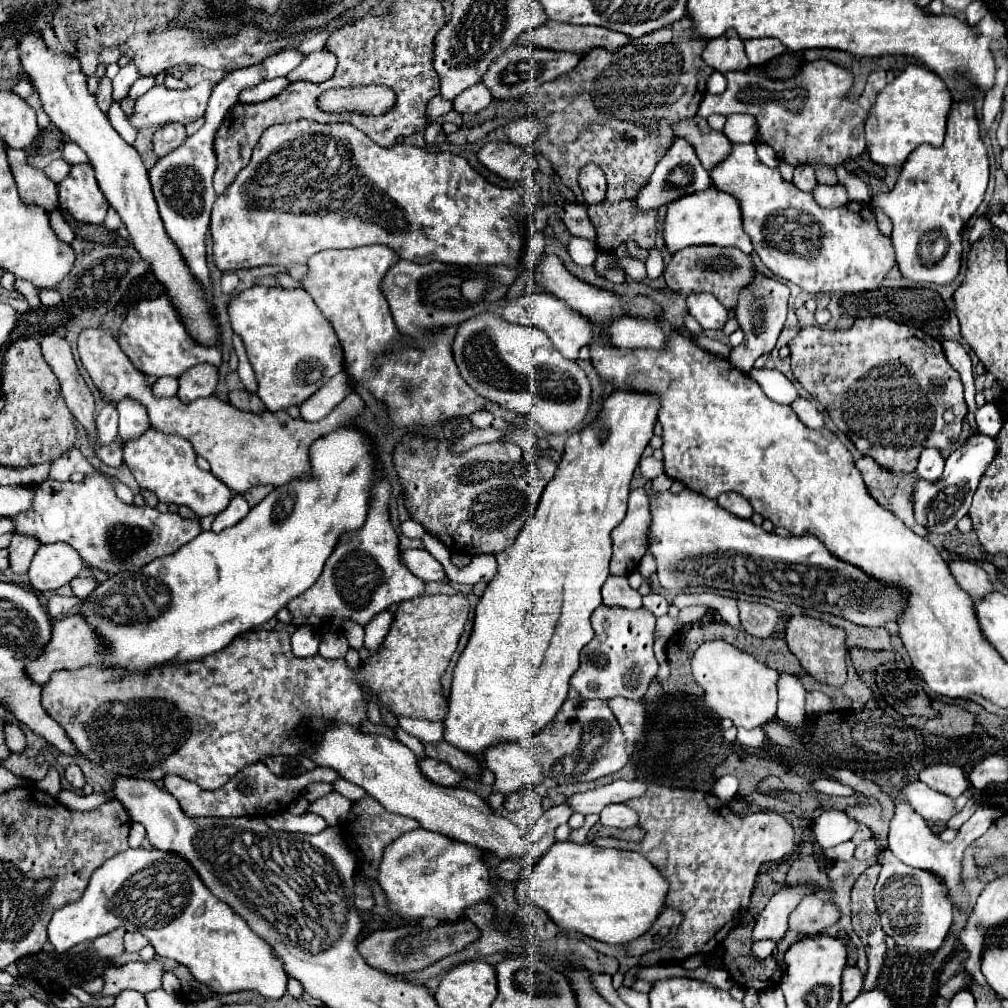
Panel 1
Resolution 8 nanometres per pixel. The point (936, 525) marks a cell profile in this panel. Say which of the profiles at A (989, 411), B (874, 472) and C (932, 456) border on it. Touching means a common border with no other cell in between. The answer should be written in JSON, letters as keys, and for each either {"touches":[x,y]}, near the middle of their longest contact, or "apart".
{"A":{"touches":[987,435]},"B":{"touches":[913,509]},"C":{"touches":[938,478]}}

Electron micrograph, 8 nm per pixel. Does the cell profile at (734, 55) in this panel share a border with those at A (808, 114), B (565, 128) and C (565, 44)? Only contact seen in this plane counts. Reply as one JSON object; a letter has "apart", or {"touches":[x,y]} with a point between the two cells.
{"A":{"touches":[735,70]},"B":{"touches":[704,60]},"C":"apart"}

